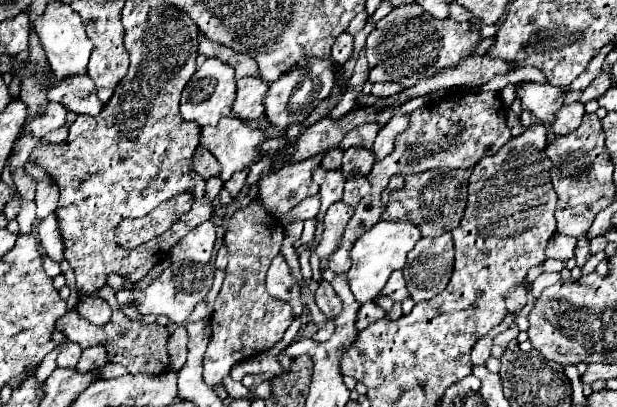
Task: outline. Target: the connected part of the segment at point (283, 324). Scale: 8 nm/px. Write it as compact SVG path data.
M251 202L231 216L225 234L225 244L229 248L229 266L223 288L215 300L215 312L211 318L213 334L203 360L203 376L209 384L219 384L229 374L231 366L235 366L239 360L273 348L291 326L291 306L269 296L265 290L265 274L271 266L271 260L279 254L281 242L281 220L263 210L259 202Z

